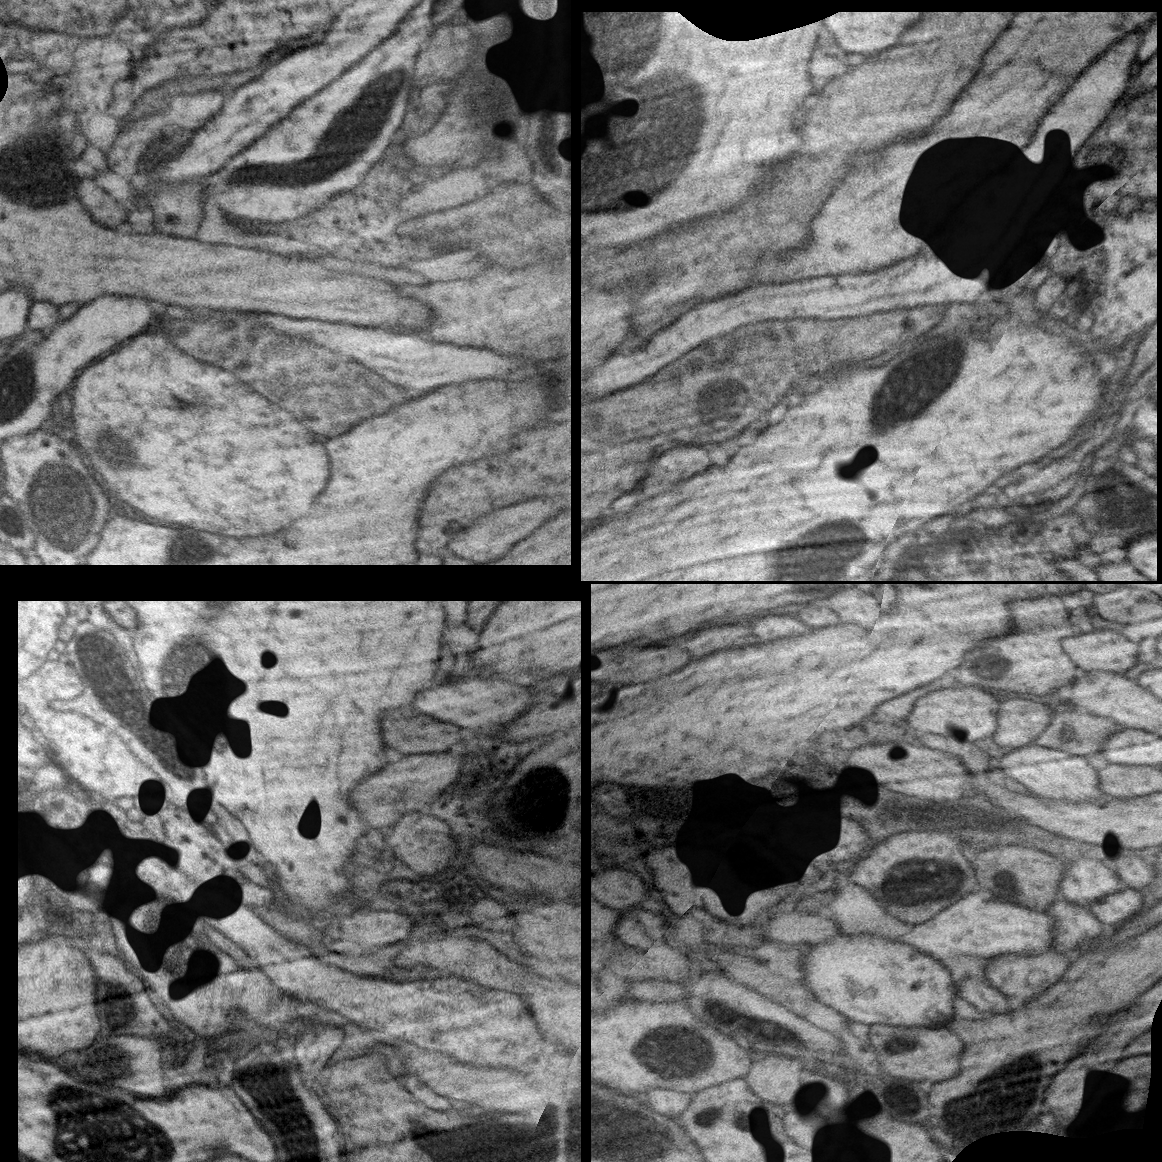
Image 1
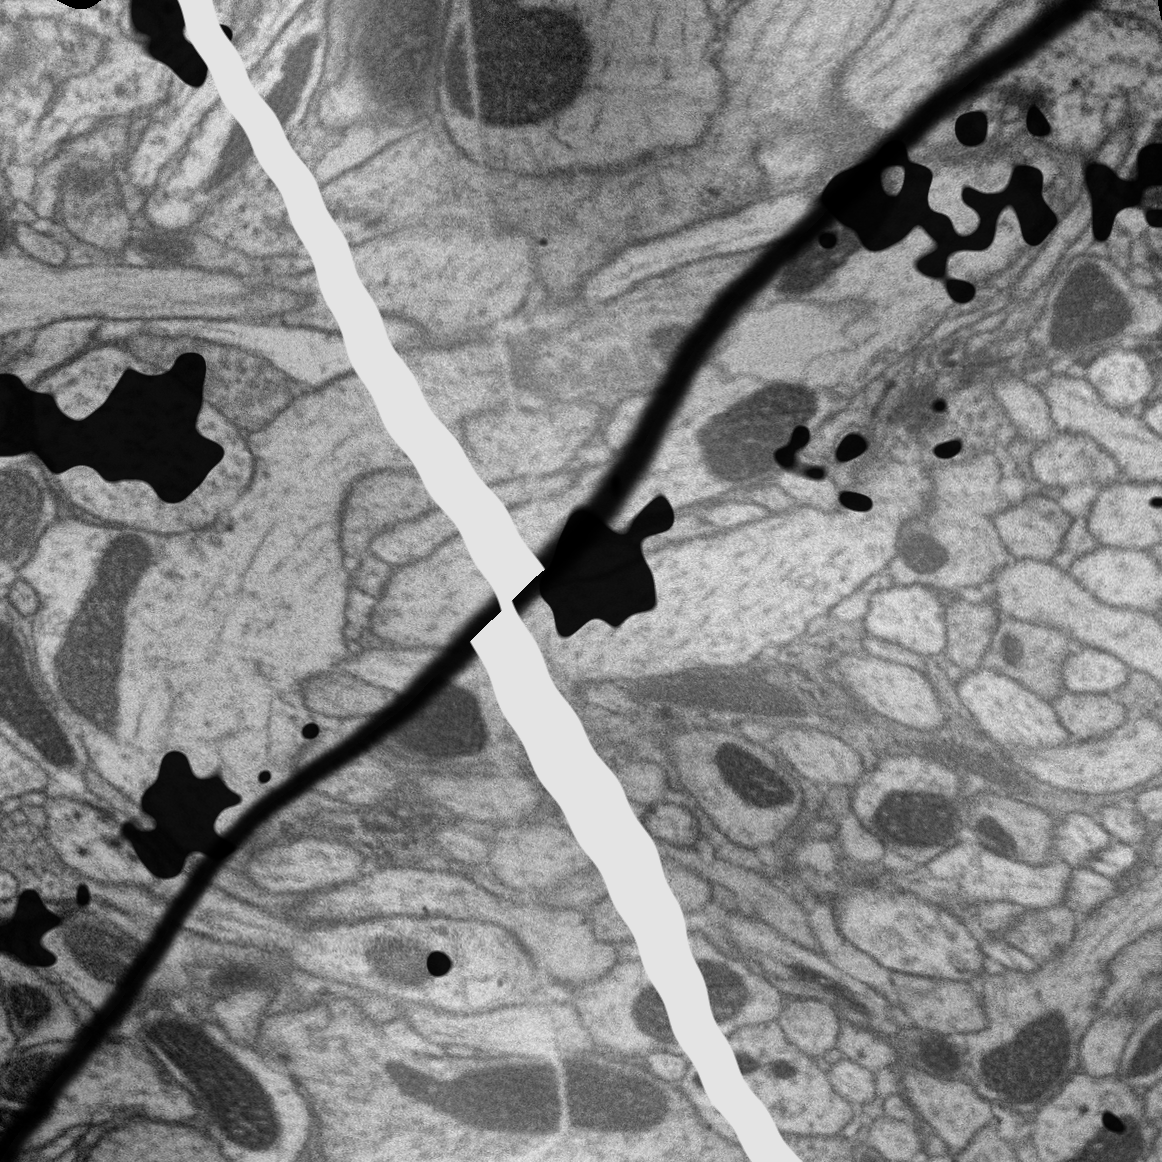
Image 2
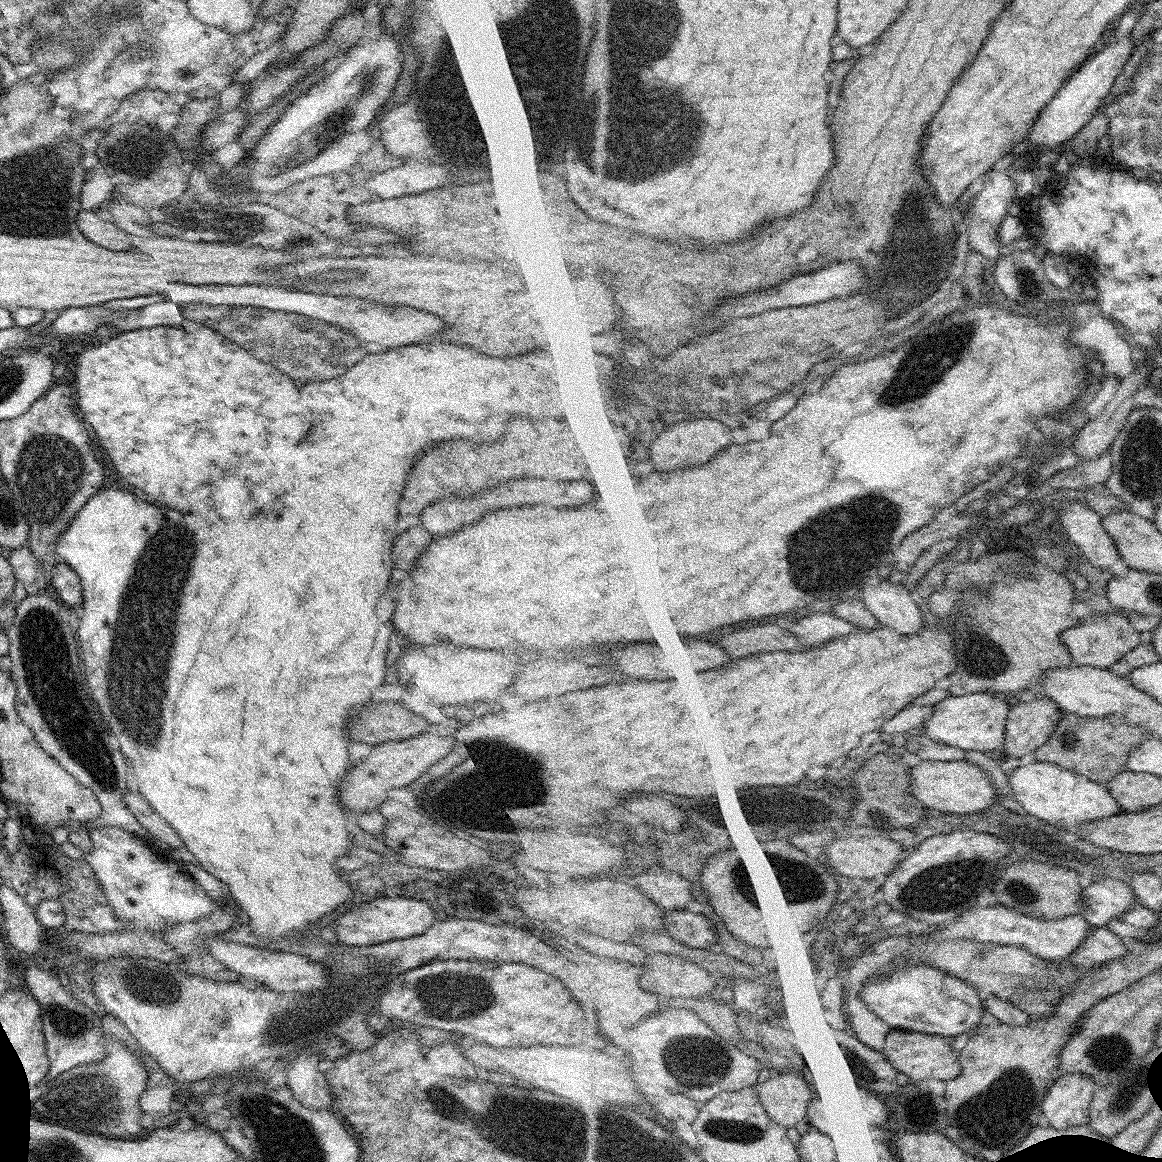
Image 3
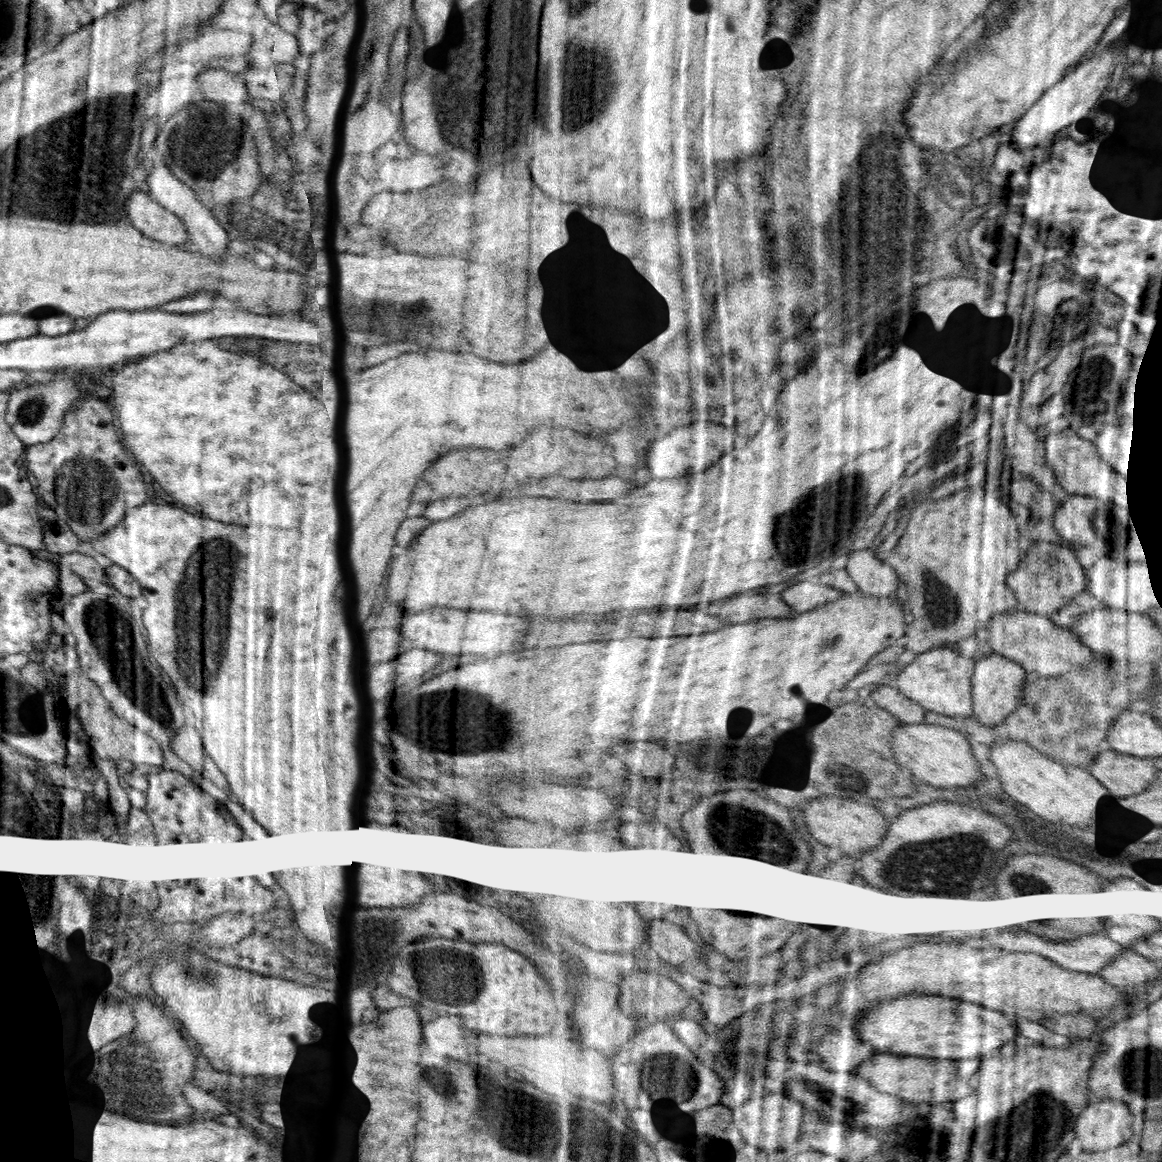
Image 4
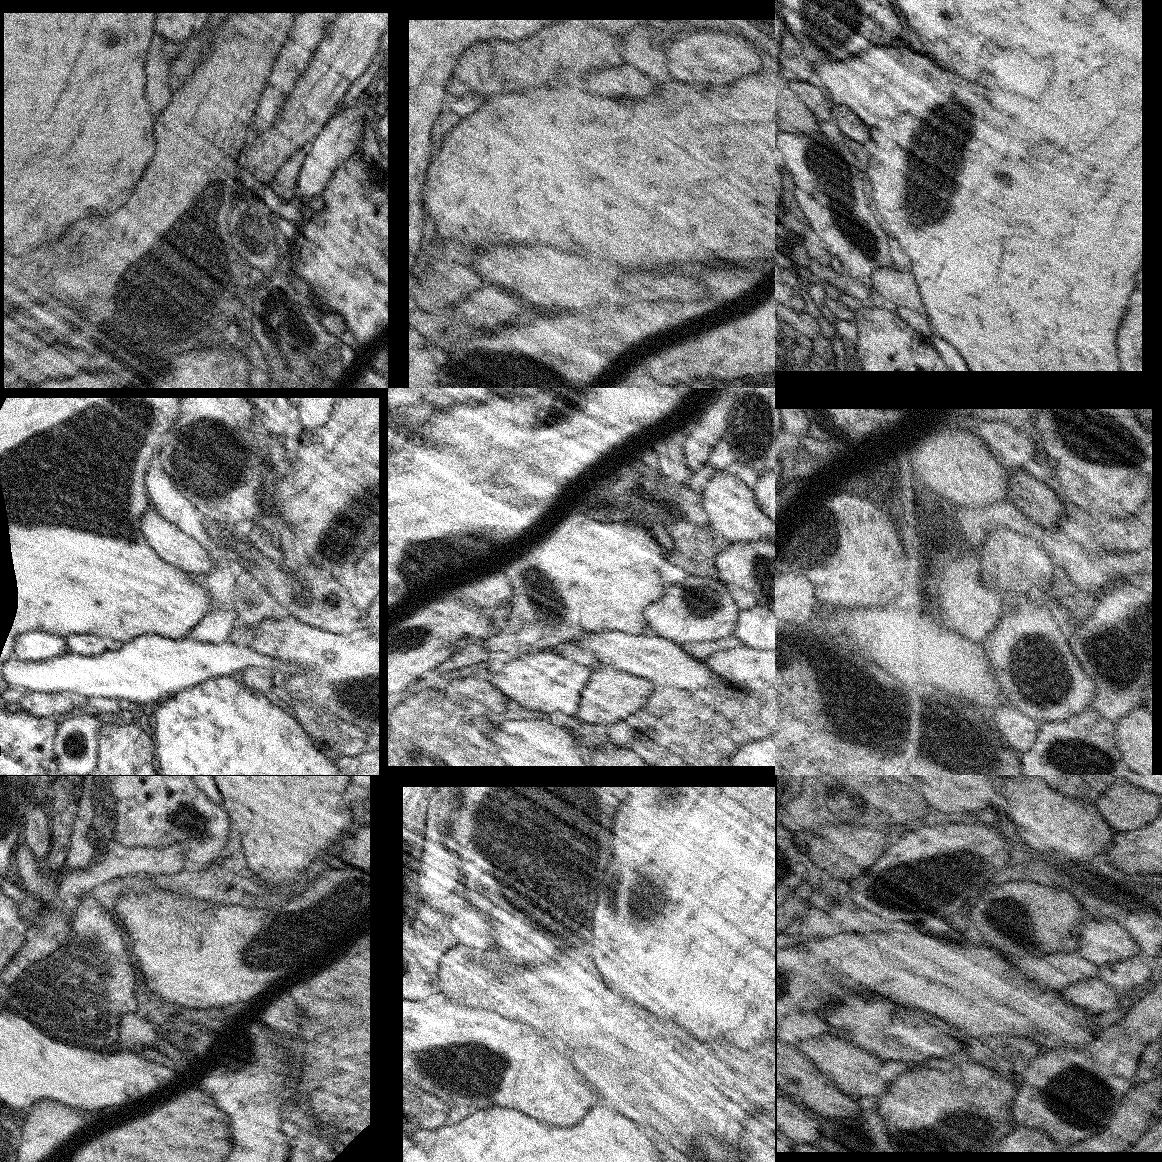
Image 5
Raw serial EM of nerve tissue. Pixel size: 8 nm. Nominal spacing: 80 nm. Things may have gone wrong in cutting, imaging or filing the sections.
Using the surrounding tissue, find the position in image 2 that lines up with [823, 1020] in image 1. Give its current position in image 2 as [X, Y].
[844, 960]

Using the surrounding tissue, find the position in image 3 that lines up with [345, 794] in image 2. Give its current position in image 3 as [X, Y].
[414, 861]

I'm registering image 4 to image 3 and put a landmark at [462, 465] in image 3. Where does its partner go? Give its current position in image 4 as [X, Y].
[470, 463]

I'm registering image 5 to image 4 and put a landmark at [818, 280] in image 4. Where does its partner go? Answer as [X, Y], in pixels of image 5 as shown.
[108, 308]

